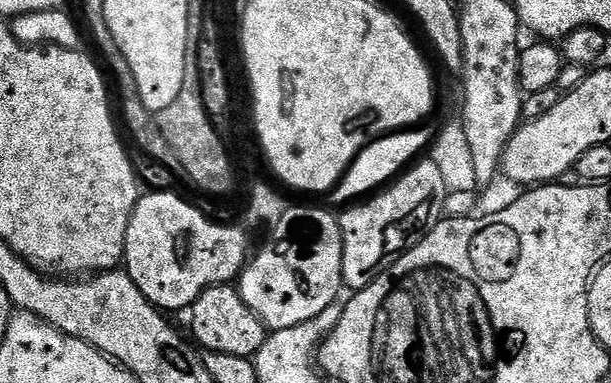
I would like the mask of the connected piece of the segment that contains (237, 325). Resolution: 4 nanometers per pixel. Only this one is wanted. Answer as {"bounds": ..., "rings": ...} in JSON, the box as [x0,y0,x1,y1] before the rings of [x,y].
{"bounds":[189,285,267,359],"rings":[[[236,285],[208,286],[193,301],[191,313],[189,326],[193,329],[192,341],[198,347],[201,345],[202,351],[227,352],[227,356],[252,359],[265,343],[267,327],[257,319],[255,312],[251,312],[251,308],[247,308]]]}

